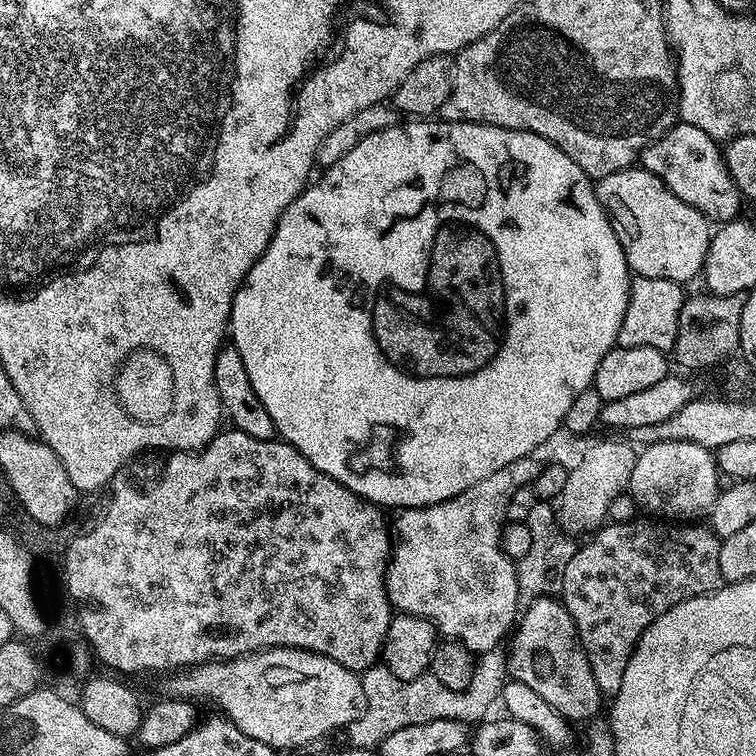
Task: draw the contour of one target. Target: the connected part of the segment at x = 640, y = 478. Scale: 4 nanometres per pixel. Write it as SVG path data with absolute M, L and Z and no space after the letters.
M658 442L637 455L627 491L645 513L668 522L688 522L711 513L722 488L719 479L716 457L709 449L694 442Z

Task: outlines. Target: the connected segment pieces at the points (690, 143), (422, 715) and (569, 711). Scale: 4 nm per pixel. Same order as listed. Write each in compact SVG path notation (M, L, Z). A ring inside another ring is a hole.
M677 122L662 138L645 148L639 163L654 174L682 202L694 206L712 222L727 222L741 215L742 197L730 170L726 166L721 145L706 130Z
M483 652L477 657L474 674L471 675L469 685L463 689L444 686L430 672L416 679L396 678L383 664L375 664L368 668L361 675L361 680L366 706L359 719L346 729L347 743L354 748L379 747L393 732L421 722L450 718L476 724L483 721L494 706L494 703L488 700L488 652Z
M547 595L535 597L529 604L531 605L525 614L523 611L513 631L512 644L506 654L506 670L509 677L537 691L546 702L549 702L550 706L554 706L560 714L566 717L569 723L578 724L582 721L585 723L595 719L601 713L599 710L601 704L604 703L604 698L600 695L589 660L585 652L581 650L573 619L570 618L563 601Z

